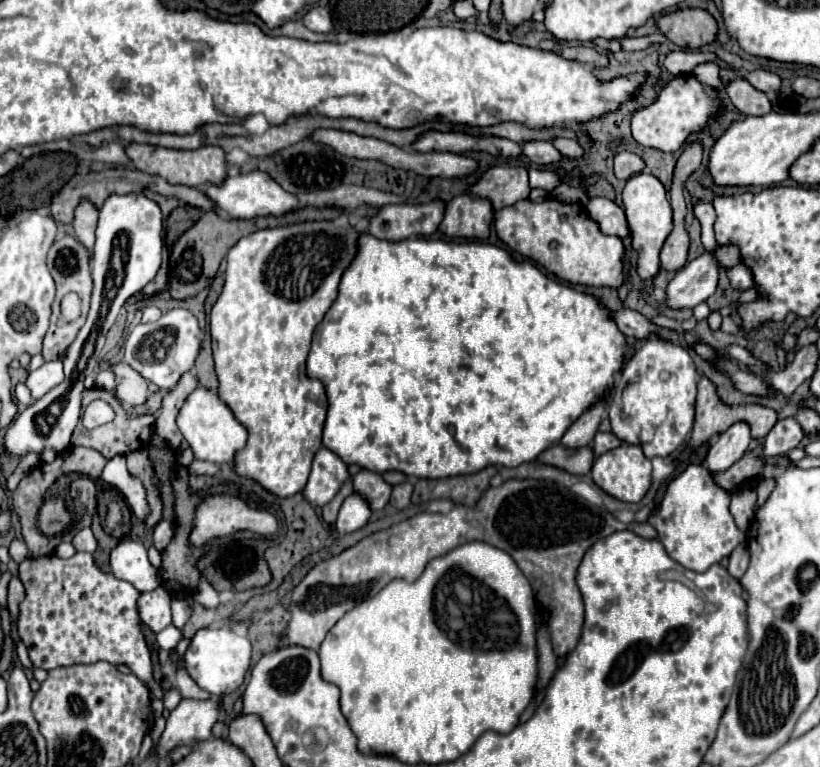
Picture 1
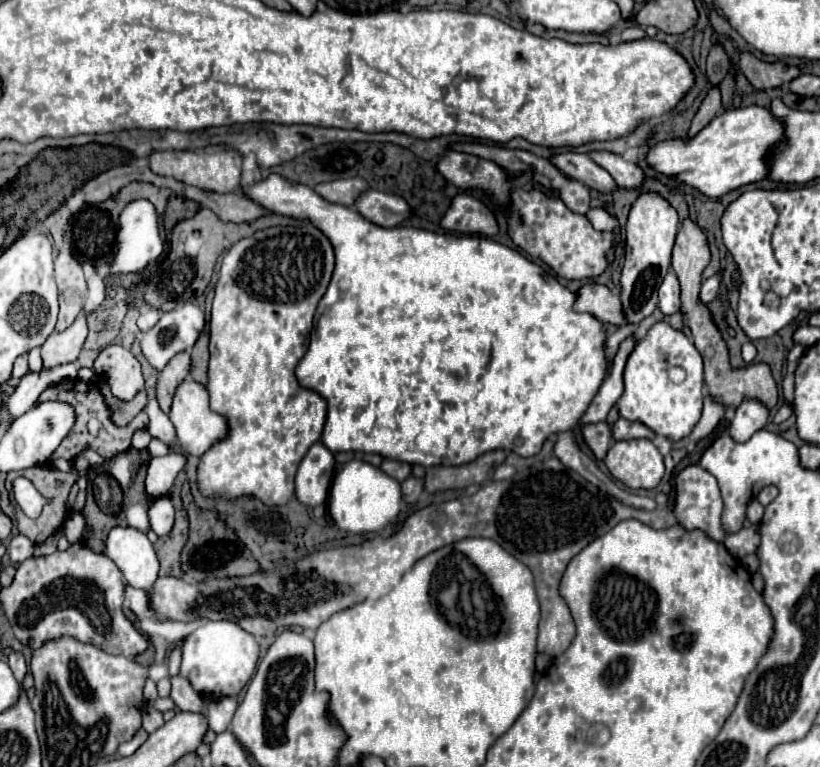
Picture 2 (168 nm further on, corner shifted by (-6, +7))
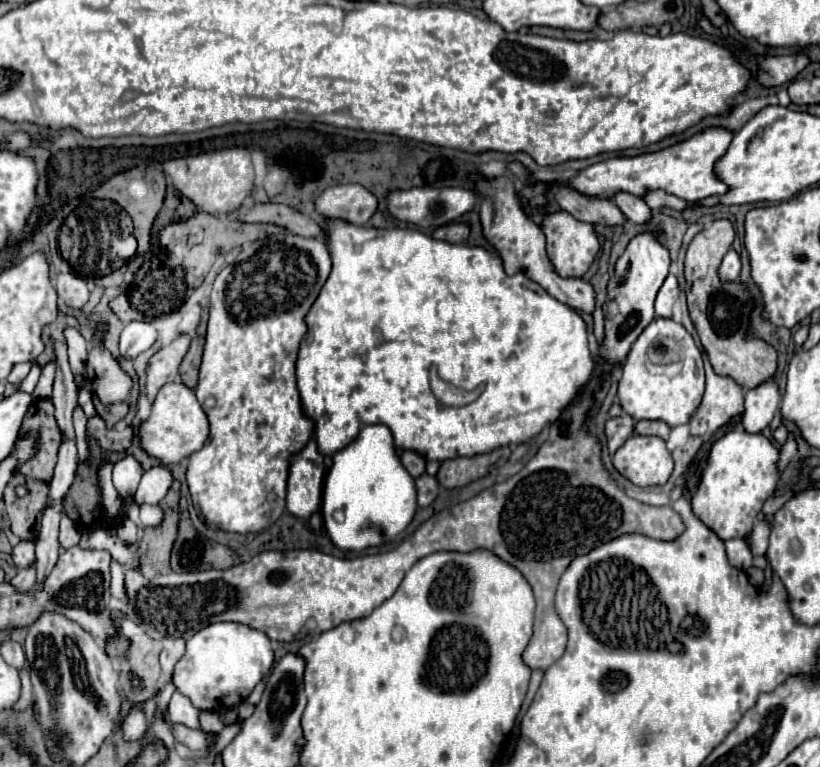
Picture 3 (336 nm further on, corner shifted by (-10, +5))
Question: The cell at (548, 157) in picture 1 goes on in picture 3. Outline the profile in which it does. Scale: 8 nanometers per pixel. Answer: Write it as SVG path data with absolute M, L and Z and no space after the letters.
M620 192L620 194L614 196L614 202L616 202L616 206L624 212L624 216L626 216L630 222L634 222L634 224L646 224L646 222L652 218L650 206L648 206L644 200L632 196L632 194Z

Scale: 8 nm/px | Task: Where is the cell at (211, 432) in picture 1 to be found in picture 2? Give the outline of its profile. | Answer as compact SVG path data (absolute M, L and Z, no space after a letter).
M186 378L176 394L174 394L174 402L172 402L172 410L170 410L170 420L176 426L176 434L180 440L180 446L186 454L192 456L202 456L206 454L206 450L210 450L210 446L214 446L216 442L222 442L222 438L226 438L230 426L226 422L226 416L210 410L208 406L208 390L204 384L196 382L194 378Z

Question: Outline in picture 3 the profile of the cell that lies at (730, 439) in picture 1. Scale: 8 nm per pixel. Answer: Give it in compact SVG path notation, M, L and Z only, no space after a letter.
M772 376L770 380L758 384L756 388L746 390L746 410L742 416L742 424L746 432L758 434L762 432L772 416L776 414L780 406L780 388L778 388L778 378Z

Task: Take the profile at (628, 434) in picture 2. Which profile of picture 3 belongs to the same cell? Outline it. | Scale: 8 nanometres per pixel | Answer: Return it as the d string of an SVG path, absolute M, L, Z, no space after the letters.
M640 420L636 422L636 434L642 436L660 436L662 440L668 440L670 434L670 426L662 424L662 420Z

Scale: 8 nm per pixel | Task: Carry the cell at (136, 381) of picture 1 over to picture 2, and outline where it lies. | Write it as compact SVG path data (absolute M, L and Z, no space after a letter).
M124 346L104 348L94 362L94 370L108 382L112 394L120 400L132 400L140 390L144 390L140 362Z

